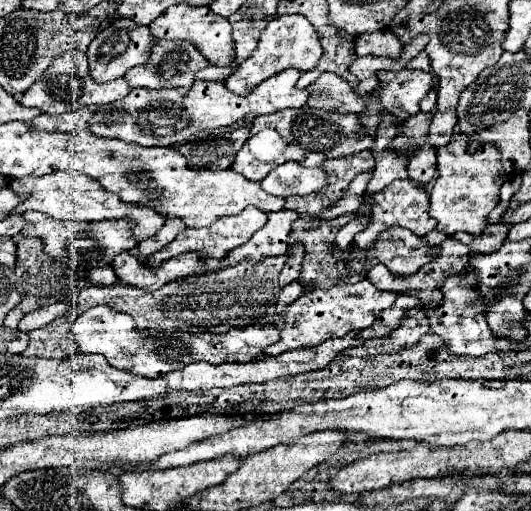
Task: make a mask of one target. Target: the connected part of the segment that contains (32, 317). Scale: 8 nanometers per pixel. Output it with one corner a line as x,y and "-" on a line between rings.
53,304
53,306
47,306
47,308
41,308
41,310
35,310
35,312
29,312
21,322
19,322
19,330
23,332
33,332
35,328
41,328
49,322
53,322
55,318
63,316
65,314
65,304

